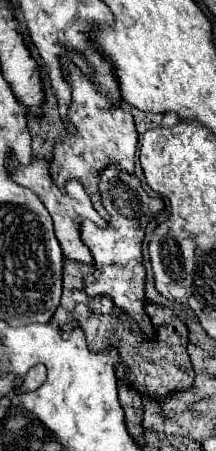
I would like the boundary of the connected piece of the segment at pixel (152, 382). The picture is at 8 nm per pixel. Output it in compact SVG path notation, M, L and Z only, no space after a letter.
M63 288L63 300L61 300L61 306L55 310L53 320L57 320L61 328L65 328L67 324L81 326L91 350L101 350L105 344L115 346L121 358L121 362L117 364L119 376L123 380L129 380L131 386L139 390L141 394L161 398L169 394L171 390L189 388L193 382L193 366L185 350L187 324L177 316L175 310L155 304L155 302L147 302L147 314L151 320L159 320L159 340L153 340L147 334L143 334L137 322L129 318L129 314L113 306L111 298L105 298L105 296L91 298L85 294L85 290L67 292Z

